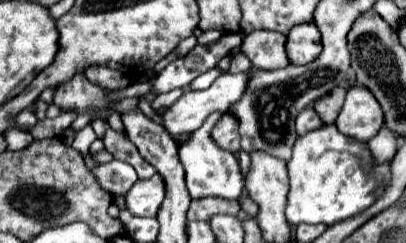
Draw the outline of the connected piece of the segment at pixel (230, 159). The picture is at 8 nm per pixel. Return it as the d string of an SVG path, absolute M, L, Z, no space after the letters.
M213 112L199 130L195 130L185 142L179 144L179 160L185 168L185 180L187 180L187 190L191 194L191 198L205 198L205 196L219 196L225 200L235 200L241 196L243 190L243 174L239 170L239 162L231 152L221 150L213 138L211 138L211 130L217 124L217 120L221 118L221 112Z

